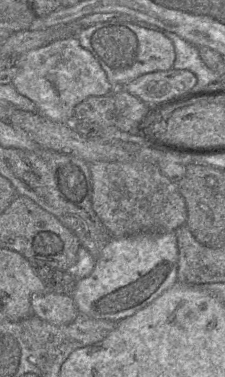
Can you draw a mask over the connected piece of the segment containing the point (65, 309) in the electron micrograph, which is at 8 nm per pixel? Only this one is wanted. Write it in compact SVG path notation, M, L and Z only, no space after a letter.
M45 292L31 298L32 314L52 324L68 324L79 315L71 295Z

